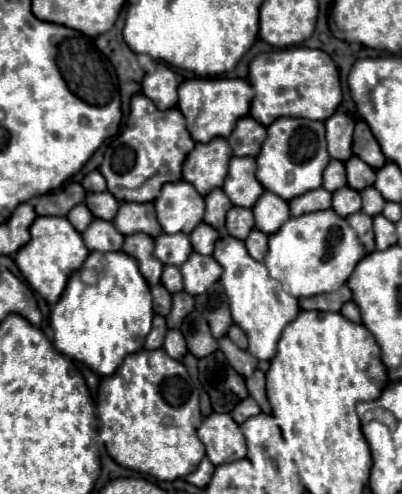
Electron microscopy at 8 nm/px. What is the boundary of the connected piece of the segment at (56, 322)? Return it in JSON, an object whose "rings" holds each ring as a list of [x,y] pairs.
{"rings":[[[91,252],[85,268],[95,270],[97,280],[95,284],[85,284],[81,280],[81,274],[75,272],[69,278],[69,284],[61,296],[61,300],[54,305],[50,315],[50,326],[55,332],[53,344],[61,354],[67,354],[85,366],[89,366],[93,372],[101,376],[111,376],[121,366],[123,358],[127,354],[143,350],[143,342],[151,330],[153,320],[153,300],[147,282],[143,282],[143,276],[139,274],[139,266],[135,258],[123,254],[123,252]]]}

